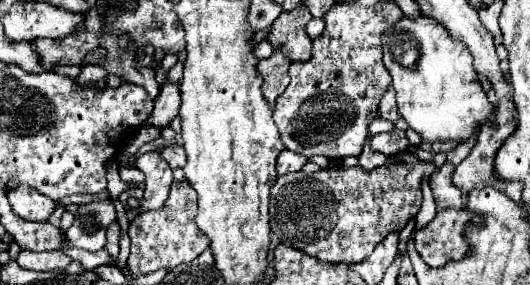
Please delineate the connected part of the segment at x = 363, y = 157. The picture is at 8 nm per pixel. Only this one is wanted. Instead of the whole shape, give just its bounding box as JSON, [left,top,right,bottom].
[358,144,388,172]

